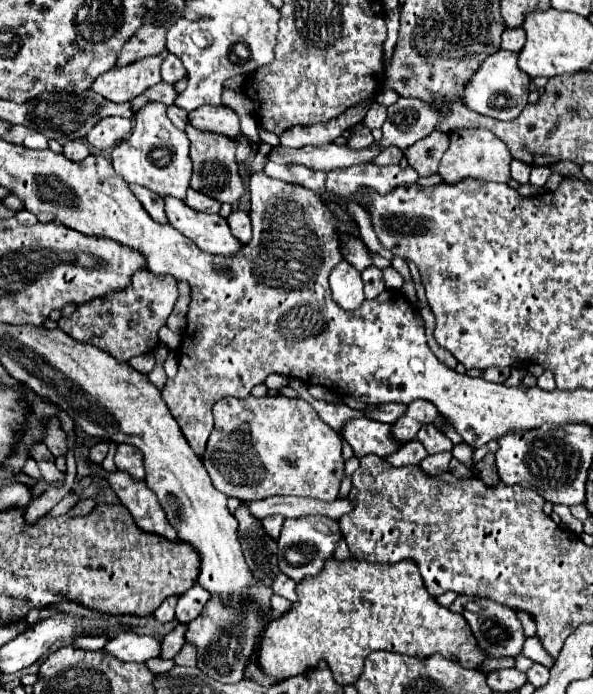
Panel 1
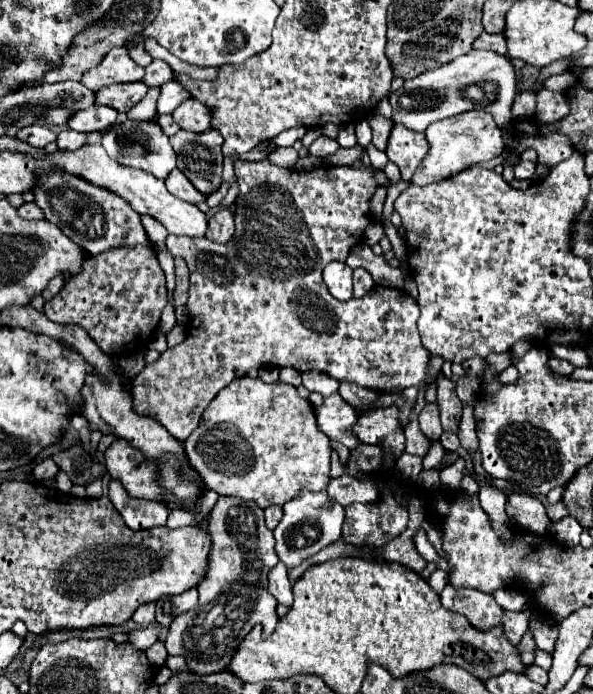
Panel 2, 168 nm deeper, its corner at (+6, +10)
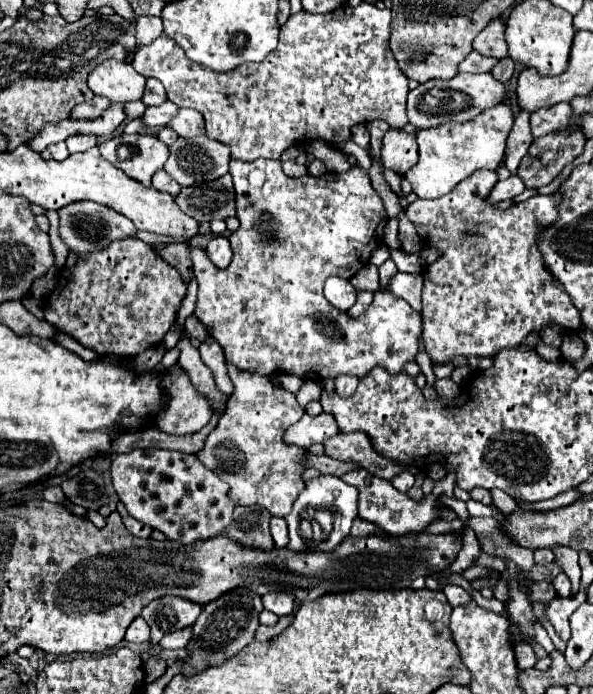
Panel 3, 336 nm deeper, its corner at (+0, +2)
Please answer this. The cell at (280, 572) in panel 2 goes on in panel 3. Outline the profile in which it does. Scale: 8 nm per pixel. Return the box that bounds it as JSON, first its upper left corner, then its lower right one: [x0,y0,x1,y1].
[261,593,293,617]

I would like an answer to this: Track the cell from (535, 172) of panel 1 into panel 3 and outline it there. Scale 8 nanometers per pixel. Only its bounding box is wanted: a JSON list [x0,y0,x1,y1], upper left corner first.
[487,175,525,205]

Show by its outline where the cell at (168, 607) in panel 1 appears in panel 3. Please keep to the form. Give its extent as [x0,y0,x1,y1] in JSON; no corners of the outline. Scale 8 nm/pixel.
[125,617,149,643]

